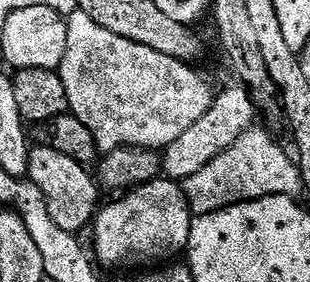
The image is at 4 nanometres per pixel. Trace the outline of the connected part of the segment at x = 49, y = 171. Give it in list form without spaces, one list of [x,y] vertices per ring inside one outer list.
[[[39,145],[31,149],[27,175],[39,188],[41,195],[45,195],[53,223],[57,223],[61,231],[79,235],[86,225],[88,228],[94,222],[101,205],[101,189],[88,166],[77,163],[77,159],[69,159],[69,155],[57,151],[51,145]]]

